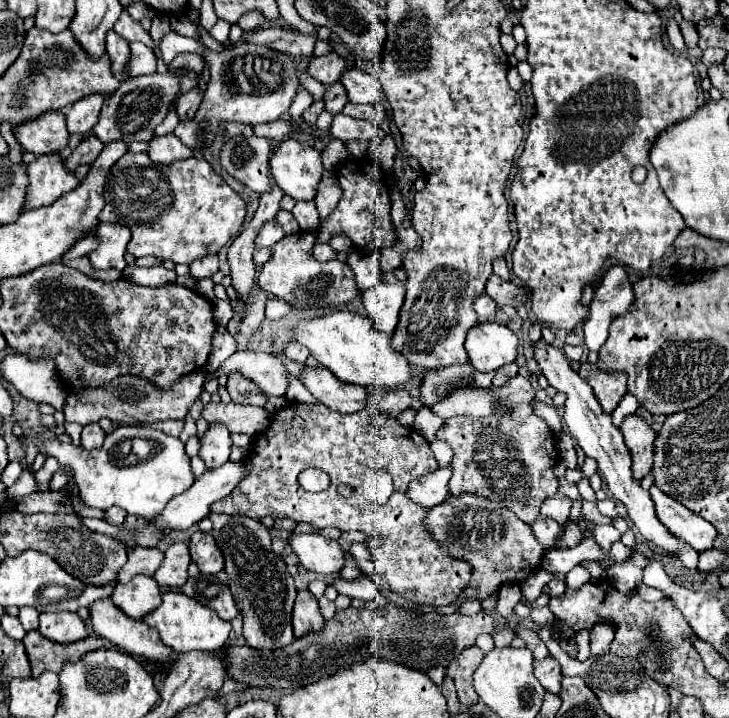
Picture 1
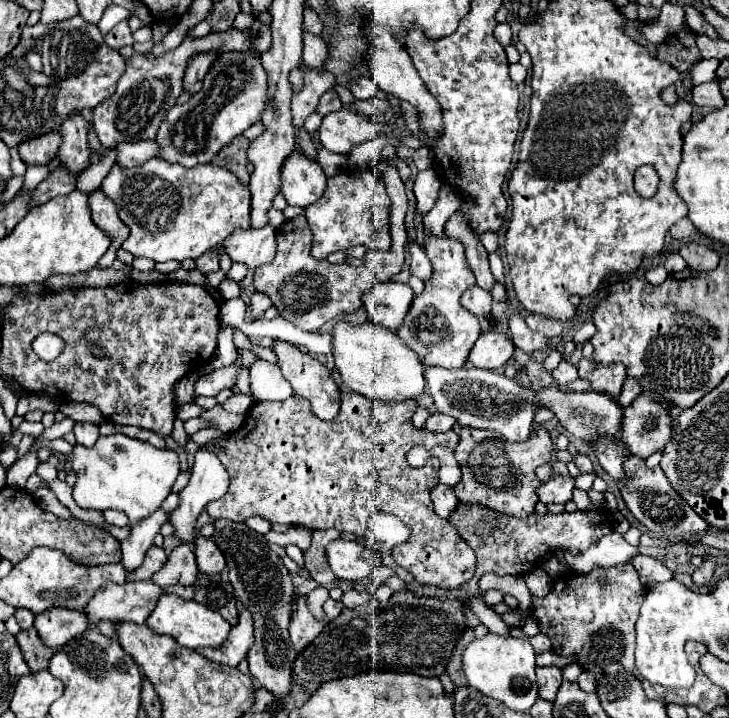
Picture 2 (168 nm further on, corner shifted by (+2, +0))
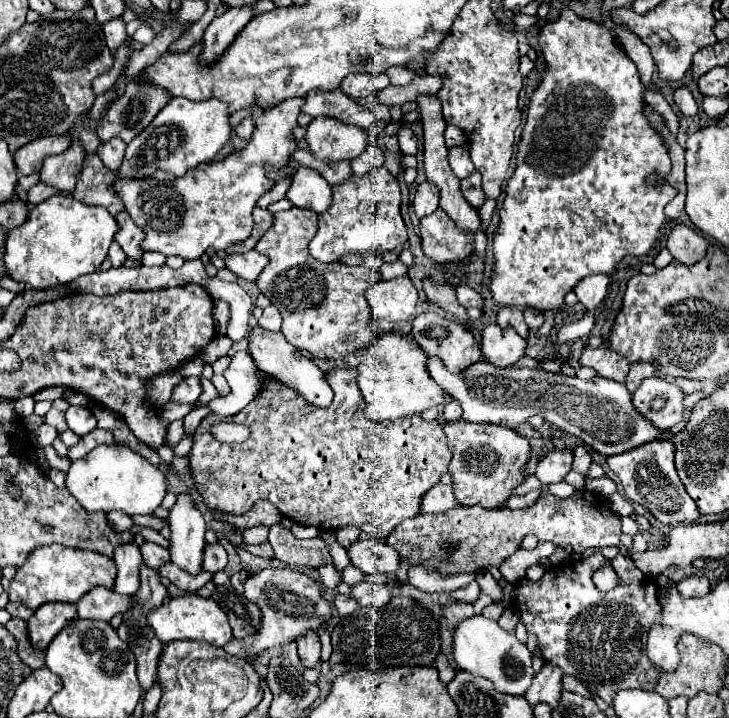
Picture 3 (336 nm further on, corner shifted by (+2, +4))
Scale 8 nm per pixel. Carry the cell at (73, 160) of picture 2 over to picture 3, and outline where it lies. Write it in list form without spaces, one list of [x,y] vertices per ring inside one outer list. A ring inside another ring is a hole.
[[[73,138],[73,144],[67,152],[63,152],[59,156],[45,158],[43,168],[39,172],[41,182],[57,188],[59,192],[71,194],[73,186],[77,182],[77,170],[81,170],[83,158],[85,158],[85,150],[79,144],[79,140]]]

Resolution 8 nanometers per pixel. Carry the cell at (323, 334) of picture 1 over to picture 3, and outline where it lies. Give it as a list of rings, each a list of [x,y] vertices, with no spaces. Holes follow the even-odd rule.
[[[381,334],[373,346],[363,350],[363,362],[357,368],[357,384],[365,398],[365,418],[373,422],[421,414],[445,402],[443,388],[427,372],[427,354],[409,334]]]

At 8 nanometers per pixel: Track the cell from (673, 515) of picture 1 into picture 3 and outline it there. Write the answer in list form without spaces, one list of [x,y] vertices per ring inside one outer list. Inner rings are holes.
[[[671,440],[641,444],[633,450],[609,456],[607,466],[621,480],[627,498],[631,502],[637,502],[637,504],[645,506],[665,526],[687,524],[687,522],[693,522],[701,516],[701,512],[697,510],[693,498],[689,498],[683,482],[677,476],[677,470],[675,470],[675,444]]]

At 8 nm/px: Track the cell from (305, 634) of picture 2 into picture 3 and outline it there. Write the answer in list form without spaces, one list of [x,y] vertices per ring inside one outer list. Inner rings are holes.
[[[309,632],[297,640],[299,646],[299,658],[305,668],[313,668],[321,660],[321,642],[317,632]]]

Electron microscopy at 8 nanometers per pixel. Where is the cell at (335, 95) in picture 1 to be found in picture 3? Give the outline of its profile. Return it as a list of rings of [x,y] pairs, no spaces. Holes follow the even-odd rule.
[[[311,90],[305,98],[305,104],[301,106],[301,112],[309,114],[311,118],[317,118],[317,116],[335,118],[339,122],[353,124],[359,128],[369,128],[375,120],[369,108],[359,106],[355,100],[341,94],[339,90],[331,90],[331,92]]]

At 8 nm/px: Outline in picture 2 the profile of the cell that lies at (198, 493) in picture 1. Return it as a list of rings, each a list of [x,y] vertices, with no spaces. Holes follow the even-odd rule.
[[[157,508],[151,516],[131,526],[131,534],[121,542],[121,564],[127,572],[135,570],[143,562],[145,552],[153,546],[153,538],[159,534],[165,522],[169,522],[169,514],[163,508]]]

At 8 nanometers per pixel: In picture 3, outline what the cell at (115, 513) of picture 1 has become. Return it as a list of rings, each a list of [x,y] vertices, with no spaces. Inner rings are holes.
[[[119,510],[109,512],[109,514],[107,514],[107,522],[109,522],[109,526],[111,526],[113,530],[117,530],[117,532],[131,530],[131,526],[133,526],[131,516],[127,516],[125,512],[119,512]]]

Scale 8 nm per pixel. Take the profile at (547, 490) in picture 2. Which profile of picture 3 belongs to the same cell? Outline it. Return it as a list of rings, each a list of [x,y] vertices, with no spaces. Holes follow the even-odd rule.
[[[569,446],[567,448],[553,448],[537,462],[535,476],[543,484],[561,482],[565,478],[565,474],[571,470],[571,462],[573,462],[573,450]]]

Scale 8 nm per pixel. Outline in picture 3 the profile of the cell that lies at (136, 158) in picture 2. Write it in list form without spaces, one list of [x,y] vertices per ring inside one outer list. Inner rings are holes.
[[[111,138],[109,142],[103,142],[97,148],[97,156],[109,170],[117,170],[117,166],[121,166],[123,154],[125,154],[125,142],[121,142],[119,138]]]

